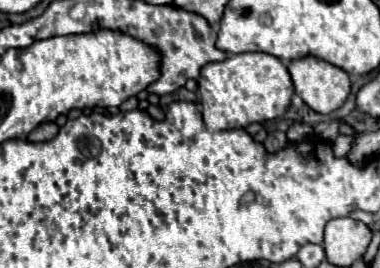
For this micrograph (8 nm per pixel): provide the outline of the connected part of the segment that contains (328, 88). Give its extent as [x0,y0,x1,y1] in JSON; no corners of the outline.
[289,55,351,113]

